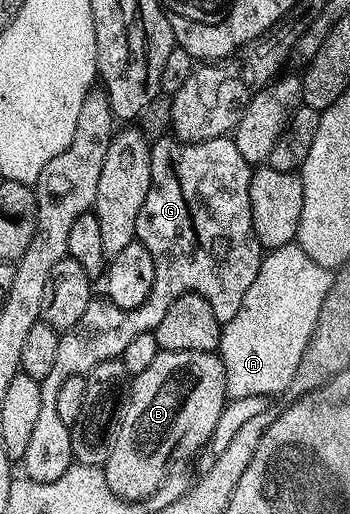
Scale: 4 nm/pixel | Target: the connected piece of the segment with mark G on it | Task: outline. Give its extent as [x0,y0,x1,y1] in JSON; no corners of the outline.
[20,135,264,485]

